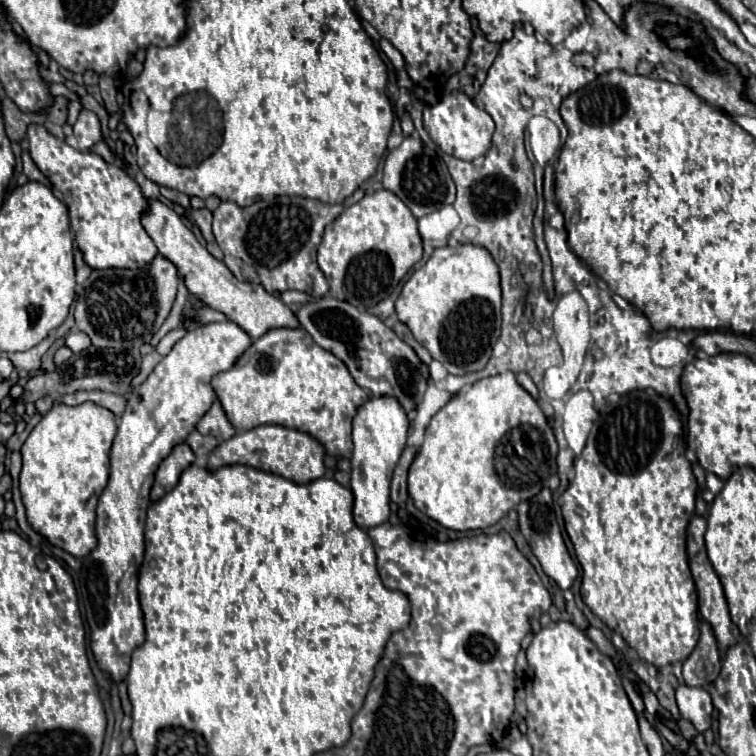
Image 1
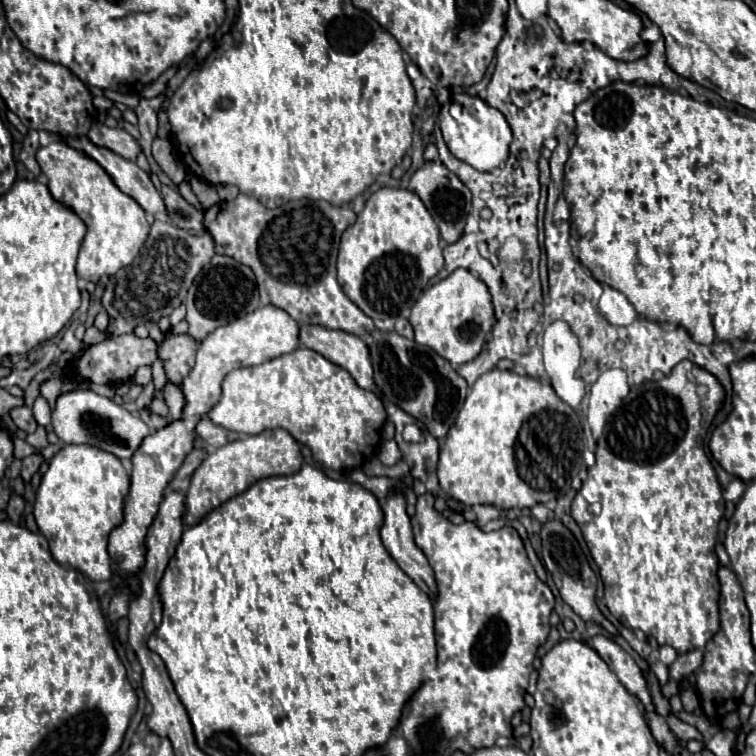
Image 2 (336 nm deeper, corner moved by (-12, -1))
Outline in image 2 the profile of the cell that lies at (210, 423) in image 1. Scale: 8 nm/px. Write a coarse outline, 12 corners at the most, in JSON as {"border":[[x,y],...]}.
{"border":[[202,418],[196,426],[200,438],[216,448],[224,446],[234,432]]}

